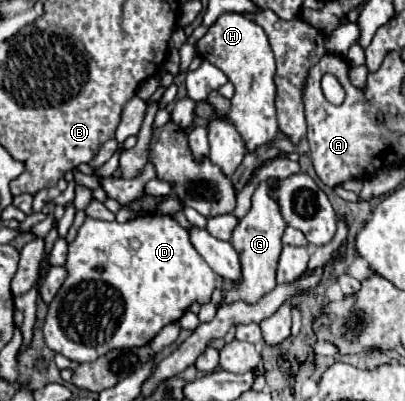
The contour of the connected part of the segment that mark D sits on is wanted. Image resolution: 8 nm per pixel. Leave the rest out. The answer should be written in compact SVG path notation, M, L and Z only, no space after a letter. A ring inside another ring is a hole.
M147 213L125 223L107 223L87 217L79 227L75 241L69 243L67 271L69 277L57 291L55 299L49 303L49 313L43 331L47 347L55 353L65 355L73 363L95 361L97 357L113 349L131 349L147 345L165 325L179 321L193 301L199 301L201 305L209 303L213 289L219 289L223 283L223 277L217 277L217 273L213 273L205 259L197 253L189 239L189 233L171 215L161 213ZM113 243L129 247L133 255L131 267L119 269L115 263L109 261L109 247ZM99 265L105 269L103 273L97 271Z

